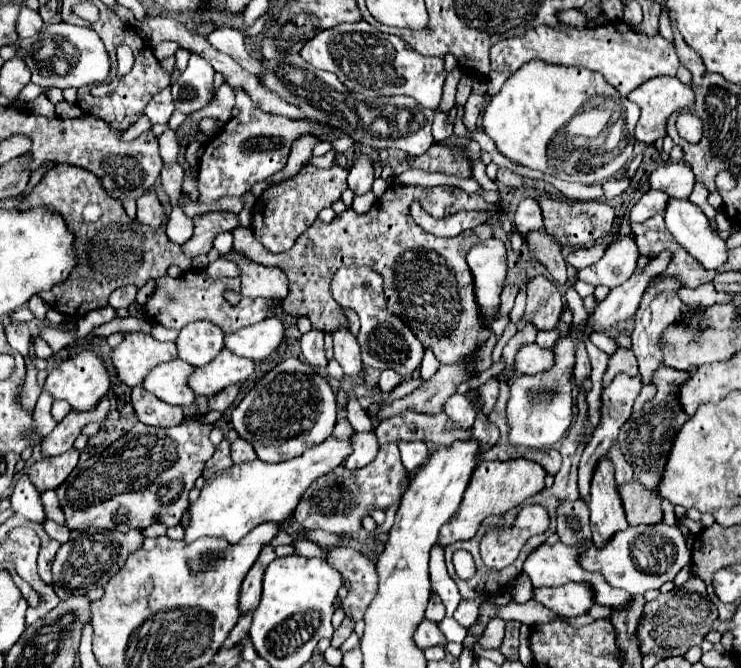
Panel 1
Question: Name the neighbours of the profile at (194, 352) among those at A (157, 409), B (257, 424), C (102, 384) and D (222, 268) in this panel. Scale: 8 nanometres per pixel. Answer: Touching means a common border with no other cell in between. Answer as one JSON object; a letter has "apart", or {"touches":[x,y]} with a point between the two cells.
{"A":"apart","B":"apart","C":"apart","D":"apart"}

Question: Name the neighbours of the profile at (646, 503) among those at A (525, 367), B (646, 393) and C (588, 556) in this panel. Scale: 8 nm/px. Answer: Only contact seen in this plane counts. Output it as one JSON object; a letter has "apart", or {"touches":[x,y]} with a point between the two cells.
{"A":"apart","B":"apart","C":{"touches":[646,524]}}

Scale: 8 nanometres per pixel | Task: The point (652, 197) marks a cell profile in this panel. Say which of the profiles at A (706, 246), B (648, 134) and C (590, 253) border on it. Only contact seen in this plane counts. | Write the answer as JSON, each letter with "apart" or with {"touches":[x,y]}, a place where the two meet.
{"A":{"touches":[667,205]},"B":"apart","C":"apart"}

